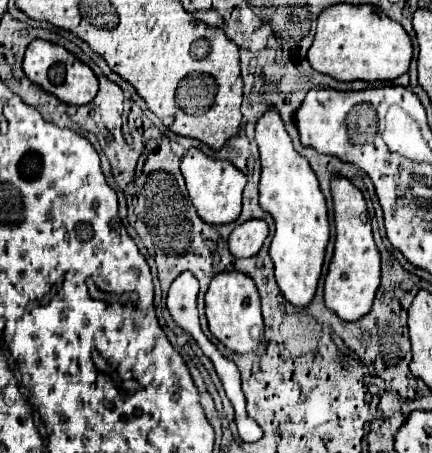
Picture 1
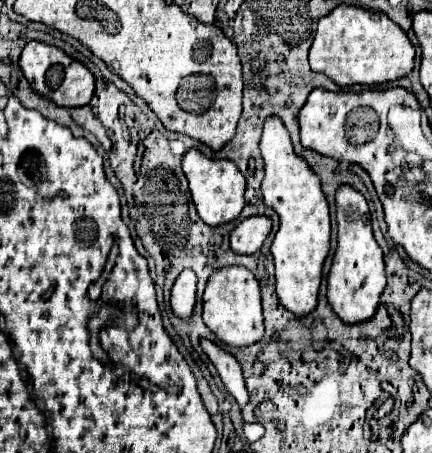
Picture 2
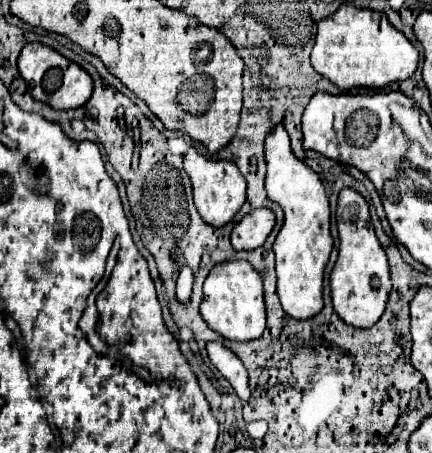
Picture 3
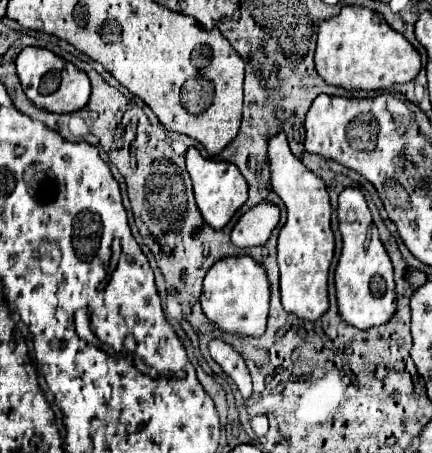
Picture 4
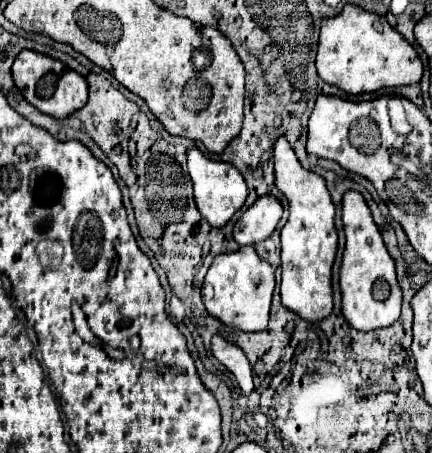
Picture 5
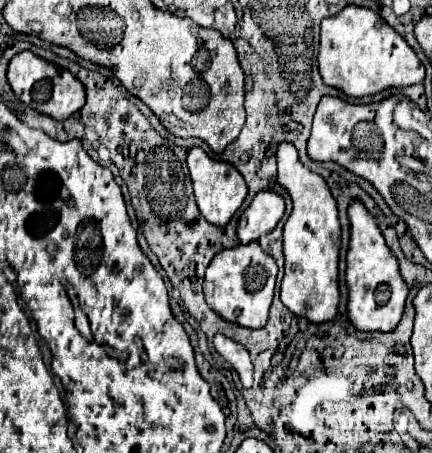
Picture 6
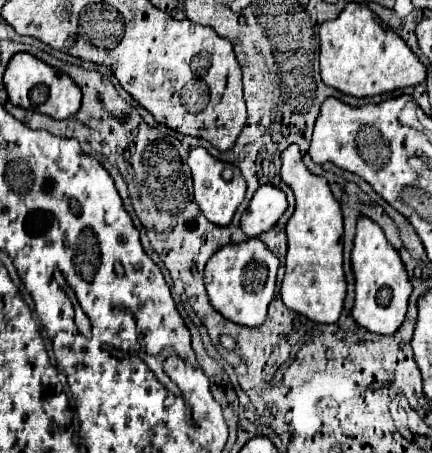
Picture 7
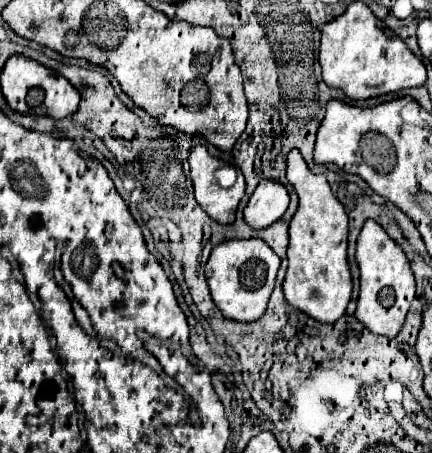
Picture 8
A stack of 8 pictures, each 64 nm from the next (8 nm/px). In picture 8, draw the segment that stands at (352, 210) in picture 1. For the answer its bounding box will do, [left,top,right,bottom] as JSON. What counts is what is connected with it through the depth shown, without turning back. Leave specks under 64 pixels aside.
[356,220,416,338]

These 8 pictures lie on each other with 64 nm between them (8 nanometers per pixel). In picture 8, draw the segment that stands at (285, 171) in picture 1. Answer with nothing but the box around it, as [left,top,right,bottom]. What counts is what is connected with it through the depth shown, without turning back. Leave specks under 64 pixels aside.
[284,150,352,324]

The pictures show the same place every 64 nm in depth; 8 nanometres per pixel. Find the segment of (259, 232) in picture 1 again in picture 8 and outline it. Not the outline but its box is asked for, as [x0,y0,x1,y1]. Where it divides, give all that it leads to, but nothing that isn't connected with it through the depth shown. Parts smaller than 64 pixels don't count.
[244,180,288,230]

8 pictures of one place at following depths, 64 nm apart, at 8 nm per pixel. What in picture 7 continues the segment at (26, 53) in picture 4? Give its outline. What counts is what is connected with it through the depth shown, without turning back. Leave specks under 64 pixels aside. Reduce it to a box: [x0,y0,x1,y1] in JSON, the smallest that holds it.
[4,52,82,120]

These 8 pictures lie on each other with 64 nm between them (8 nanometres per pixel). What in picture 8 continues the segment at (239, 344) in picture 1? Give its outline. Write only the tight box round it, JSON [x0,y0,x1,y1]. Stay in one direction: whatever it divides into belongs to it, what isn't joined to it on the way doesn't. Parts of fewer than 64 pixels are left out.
[206,238,280,322]

